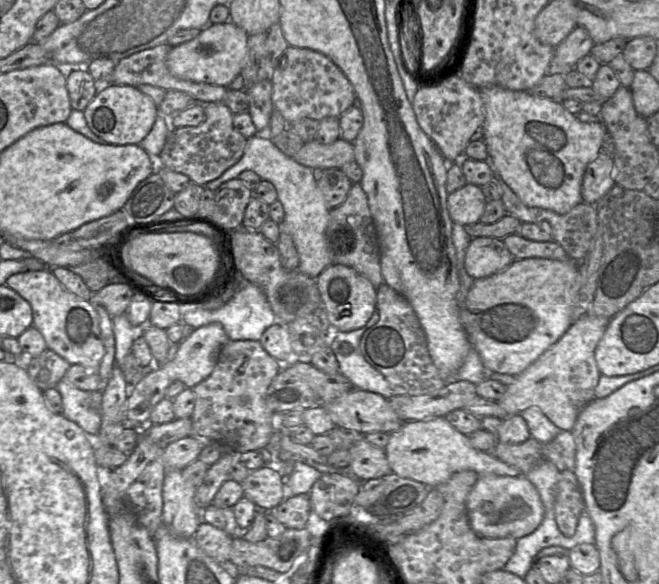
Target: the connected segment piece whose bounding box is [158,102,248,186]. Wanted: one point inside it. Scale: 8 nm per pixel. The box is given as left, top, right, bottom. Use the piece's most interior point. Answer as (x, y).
(203, 153)

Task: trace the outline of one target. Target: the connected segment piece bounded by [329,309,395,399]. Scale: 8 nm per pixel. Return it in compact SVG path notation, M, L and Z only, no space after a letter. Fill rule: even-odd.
M376 309L368 322L359 329L342 332L333 331L329 338L329 346L339 363L343 374L354 388L377 393L386 399L395 396L388 381L363 357L360 351L360 340L363 334L379 320Z

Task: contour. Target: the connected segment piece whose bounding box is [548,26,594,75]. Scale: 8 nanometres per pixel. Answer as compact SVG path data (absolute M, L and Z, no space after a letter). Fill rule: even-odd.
M576 26L572 32L554 49L554 55L548 73L567 73L575 68L577 62L590 54L594 42L588 31Z

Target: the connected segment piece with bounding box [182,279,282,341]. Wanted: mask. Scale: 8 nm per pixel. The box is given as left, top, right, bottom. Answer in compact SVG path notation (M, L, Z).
M243 281L235 295L221 308L215 310L196 309L184 313L182 321L199 328L210 323L219 323L230 340L259 341L264 331L275 323L282 323L274 314L263 290L254 283Z

